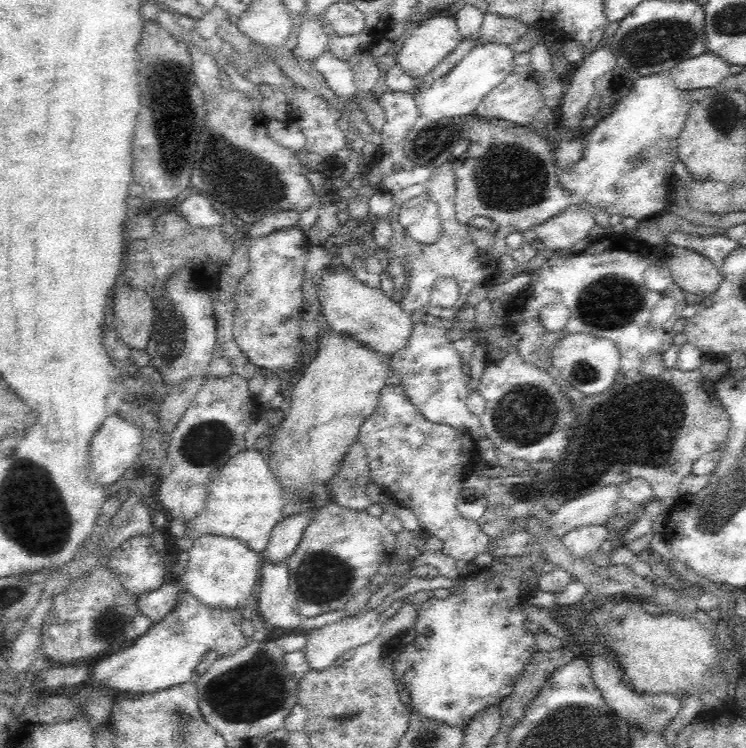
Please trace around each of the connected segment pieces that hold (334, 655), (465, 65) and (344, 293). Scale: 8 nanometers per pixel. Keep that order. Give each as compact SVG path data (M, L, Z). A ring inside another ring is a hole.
M375 609L369 612L359 612L357 615L343 617L316 630L312 629L310 634L306 635L306 644L302 650L306 655L308 667L314 671L322 671L334 665L334 662L346 651L352 652L356 647L372 642L372 639L380 634L381 626L385 622L380 614Z
M494 40L477 44L448 74L418 84L413 93L420 116L430 120L440 120L456 119L458 116L472 114L488 92L514 70L514 55L515 52L508 45Z
M340 266L330 268L321 276L319 282L319 299L321 302L321 316L328 322L327 331L346 336L356 340L360 345L369 348L373 352L389 359L398 352L404 352L408 346L408 340L413 332L411 314L404 312L398 302L386 296L382 290L370 287L355 279L355 275Z

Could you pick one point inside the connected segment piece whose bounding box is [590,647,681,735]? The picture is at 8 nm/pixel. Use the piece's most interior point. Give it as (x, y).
(651, 712)

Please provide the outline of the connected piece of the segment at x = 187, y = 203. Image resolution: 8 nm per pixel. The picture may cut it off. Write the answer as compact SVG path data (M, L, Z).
M192 190L192 194L178 204L178 212L193 227L210 228L224 222L222 214L216 211L211 201L204 198L198 190Z

